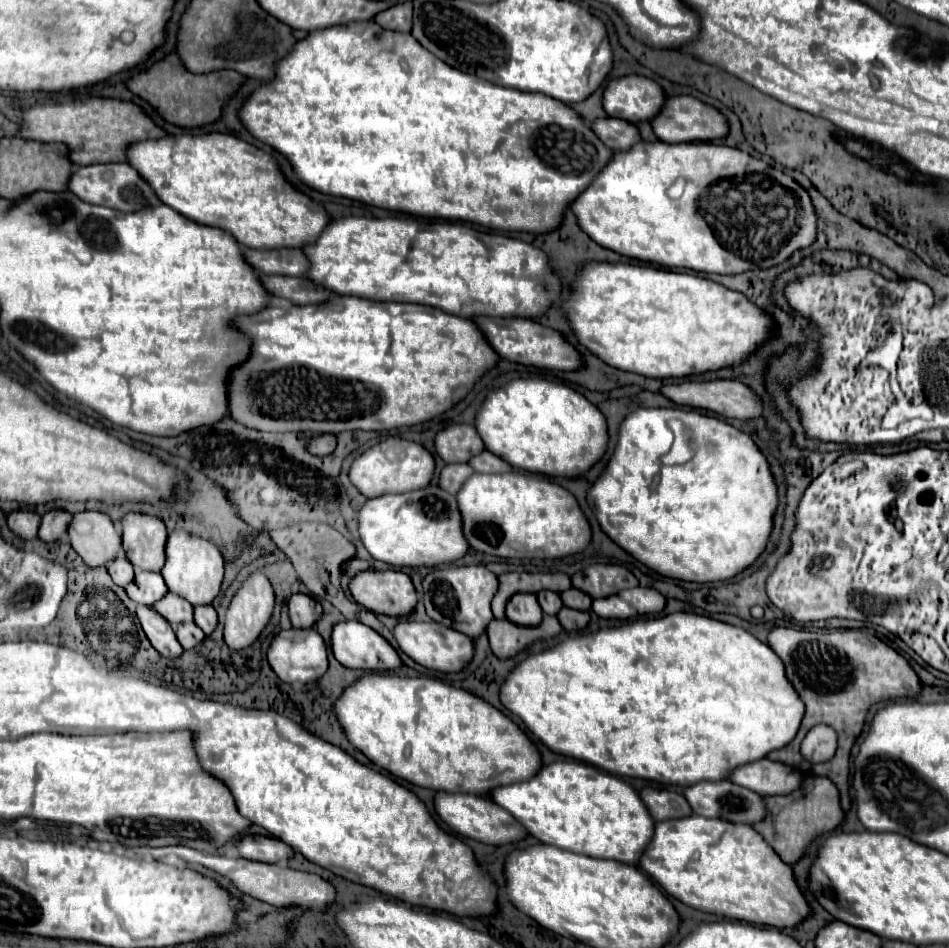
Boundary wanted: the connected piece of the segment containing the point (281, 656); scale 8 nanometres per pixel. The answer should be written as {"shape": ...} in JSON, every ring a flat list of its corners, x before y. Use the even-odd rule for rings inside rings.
{"shape":[[312,628,298,632,294,638,282,634,272,642,268,662,282,682,308,684,328,670,326,644]]}

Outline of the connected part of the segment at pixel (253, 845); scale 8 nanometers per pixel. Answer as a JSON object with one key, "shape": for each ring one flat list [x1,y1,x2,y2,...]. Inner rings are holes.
{"shape":[[246,836,238,842,238,850,242,858,268,864,276,864,294,856,294,850,288,844,268,836]]}

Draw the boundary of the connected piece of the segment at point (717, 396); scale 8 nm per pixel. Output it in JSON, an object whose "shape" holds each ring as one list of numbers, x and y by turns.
{"shape":[[712,380,712,382,684,382,684,384,672,384,664,386,662,394,670,398,676,404,692,406,692,408,706,408,712,410,724,418,736,418,736,420,754,420,762,416,762,400,756,396,754,390,750,390,746,384,738,380]]}

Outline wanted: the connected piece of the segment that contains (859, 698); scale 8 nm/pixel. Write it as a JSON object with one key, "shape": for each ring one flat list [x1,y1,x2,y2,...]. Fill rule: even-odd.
{"shape":[[774,628,768,636,768,642,770,648,782,658,788,680,792,680,794,688,806,702,806,714,796,738,786,748,768,754,768,758,788,764,796,770,800,770,802,766,810,766,812,774,830,778,840,790,842,808,850,810,850,752,864,728,866,712,872,704,882,700,916,698,922,690,920,678,896,650,862,630,808,632,794,628],[816,724,828,724,838,732,838,750,834,758,824,764,806,764,800,754,800,742,806,732]]}

